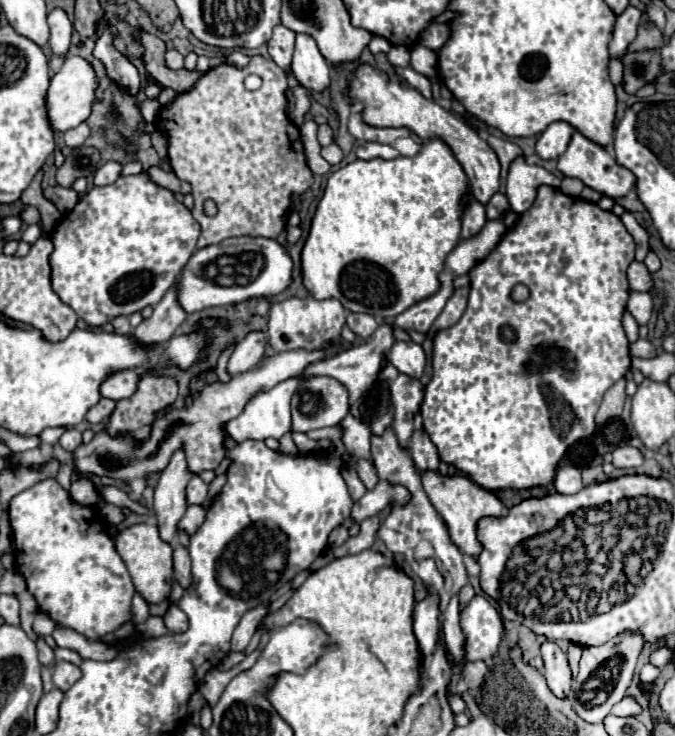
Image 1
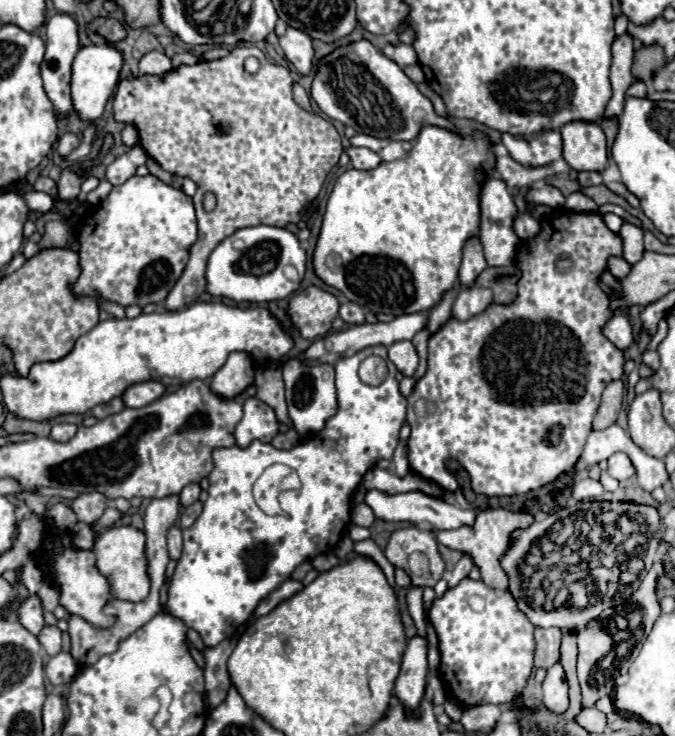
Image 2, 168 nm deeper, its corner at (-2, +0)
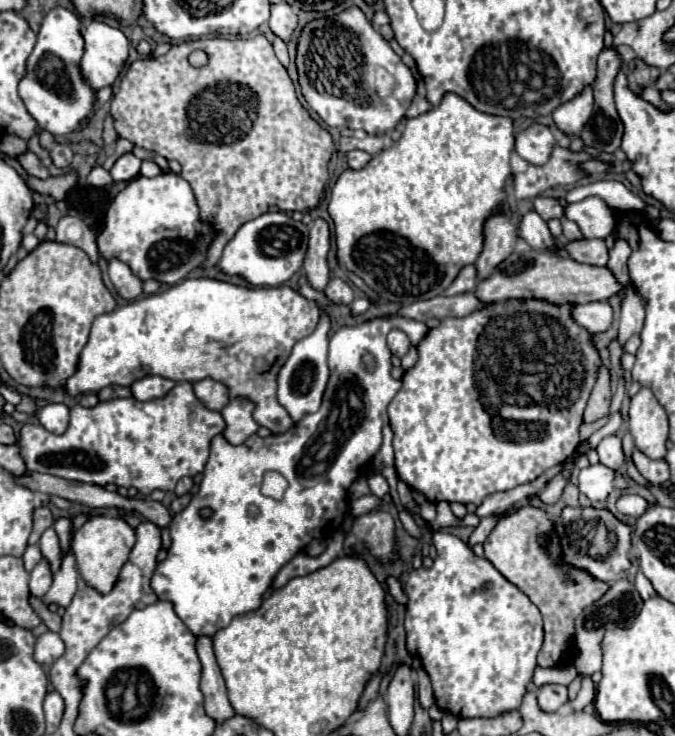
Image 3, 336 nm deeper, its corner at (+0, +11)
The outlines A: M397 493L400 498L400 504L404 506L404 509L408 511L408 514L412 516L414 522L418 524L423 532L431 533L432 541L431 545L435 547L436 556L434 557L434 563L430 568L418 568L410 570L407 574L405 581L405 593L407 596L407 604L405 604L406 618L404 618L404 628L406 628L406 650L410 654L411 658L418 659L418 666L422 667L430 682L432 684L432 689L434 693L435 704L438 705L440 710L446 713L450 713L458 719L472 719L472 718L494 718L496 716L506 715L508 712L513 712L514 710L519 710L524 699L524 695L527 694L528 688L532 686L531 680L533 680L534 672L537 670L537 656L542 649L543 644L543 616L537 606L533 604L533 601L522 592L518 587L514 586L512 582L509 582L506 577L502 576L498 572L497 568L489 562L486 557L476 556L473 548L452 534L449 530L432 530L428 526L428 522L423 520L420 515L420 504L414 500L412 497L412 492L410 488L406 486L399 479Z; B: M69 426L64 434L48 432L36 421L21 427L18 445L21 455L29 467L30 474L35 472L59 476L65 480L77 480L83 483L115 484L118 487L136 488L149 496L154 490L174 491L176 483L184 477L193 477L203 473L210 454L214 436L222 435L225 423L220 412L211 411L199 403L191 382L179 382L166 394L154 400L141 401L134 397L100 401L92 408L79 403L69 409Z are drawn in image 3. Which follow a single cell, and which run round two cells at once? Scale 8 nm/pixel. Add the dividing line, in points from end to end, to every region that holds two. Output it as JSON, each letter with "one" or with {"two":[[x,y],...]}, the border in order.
{"A":"one","B":"one"}

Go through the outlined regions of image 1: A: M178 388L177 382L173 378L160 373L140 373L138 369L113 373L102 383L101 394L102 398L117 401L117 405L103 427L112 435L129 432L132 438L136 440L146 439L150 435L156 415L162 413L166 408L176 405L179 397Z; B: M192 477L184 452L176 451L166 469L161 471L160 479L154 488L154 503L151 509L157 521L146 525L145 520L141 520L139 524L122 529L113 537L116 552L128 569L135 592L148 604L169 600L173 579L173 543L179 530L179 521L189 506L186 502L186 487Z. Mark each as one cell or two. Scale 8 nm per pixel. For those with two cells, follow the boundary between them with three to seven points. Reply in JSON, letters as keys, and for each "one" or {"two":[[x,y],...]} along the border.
{"A":{"two":[[142,373],[135,391],[128,398],[117,402]]},"B":{"two":[[156,522],[159,536],[165,542],[172,544]]}}

